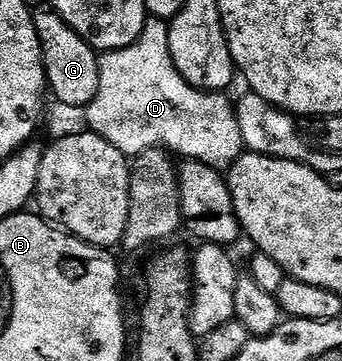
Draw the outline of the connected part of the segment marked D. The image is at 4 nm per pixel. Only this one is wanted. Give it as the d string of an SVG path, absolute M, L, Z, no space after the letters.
M150 19L143 26L142 33L130 45L101 54L98 63L100 87L84 109L86 121L90 124L87 126L99 137L112 143L112 147L127 155L152 149L159 141L164 148L179 153L179 158L202 161L206 165L215 167L229 167L244 152L235 102L229 101L225 92L198 89L183 79L180 71L176 71L172 63L172 55L168 47L169 34L165 20Z

